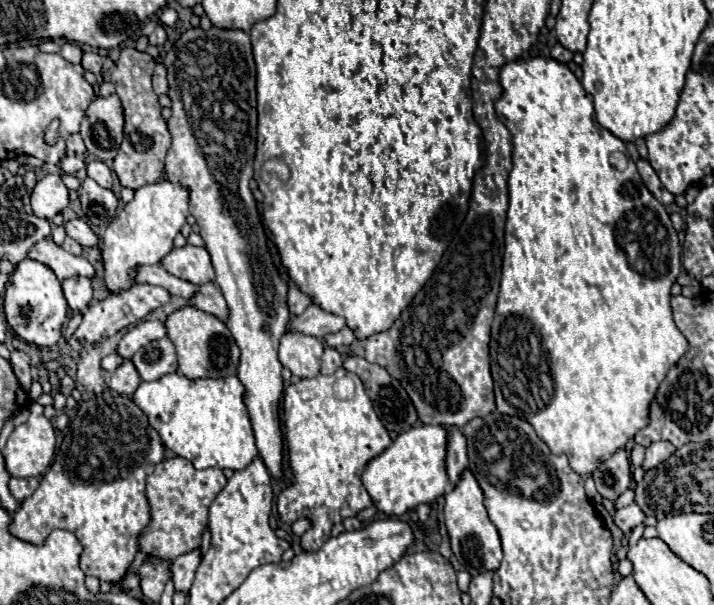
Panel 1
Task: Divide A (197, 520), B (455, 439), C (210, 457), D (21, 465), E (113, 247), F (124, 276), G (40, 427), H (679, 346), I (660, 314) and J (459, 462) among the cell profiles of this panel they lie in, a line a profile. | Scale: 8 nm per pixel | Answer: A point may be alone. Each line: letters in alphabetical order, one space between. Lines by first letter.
A
B J
C
D G
E F
H I

